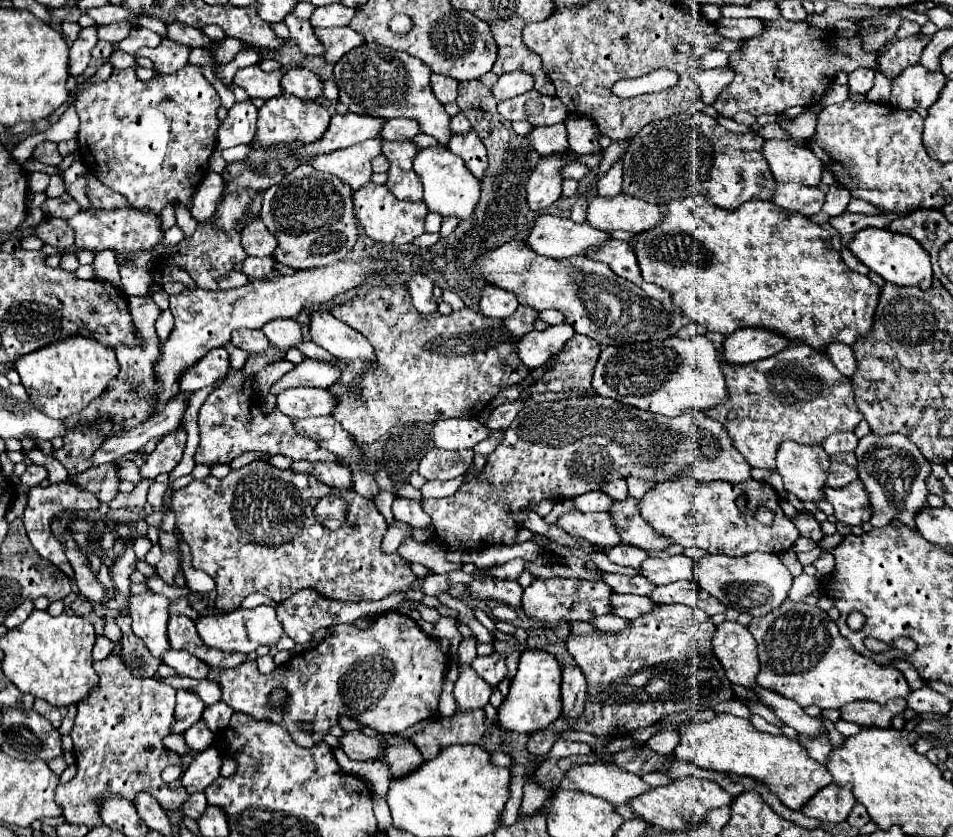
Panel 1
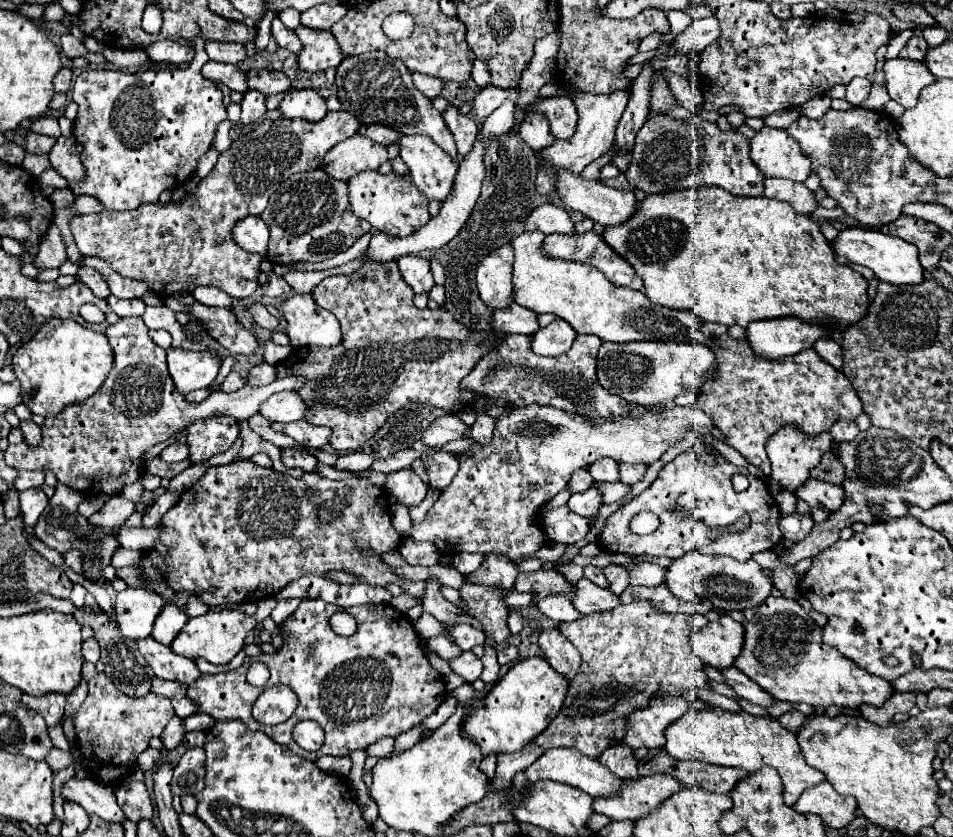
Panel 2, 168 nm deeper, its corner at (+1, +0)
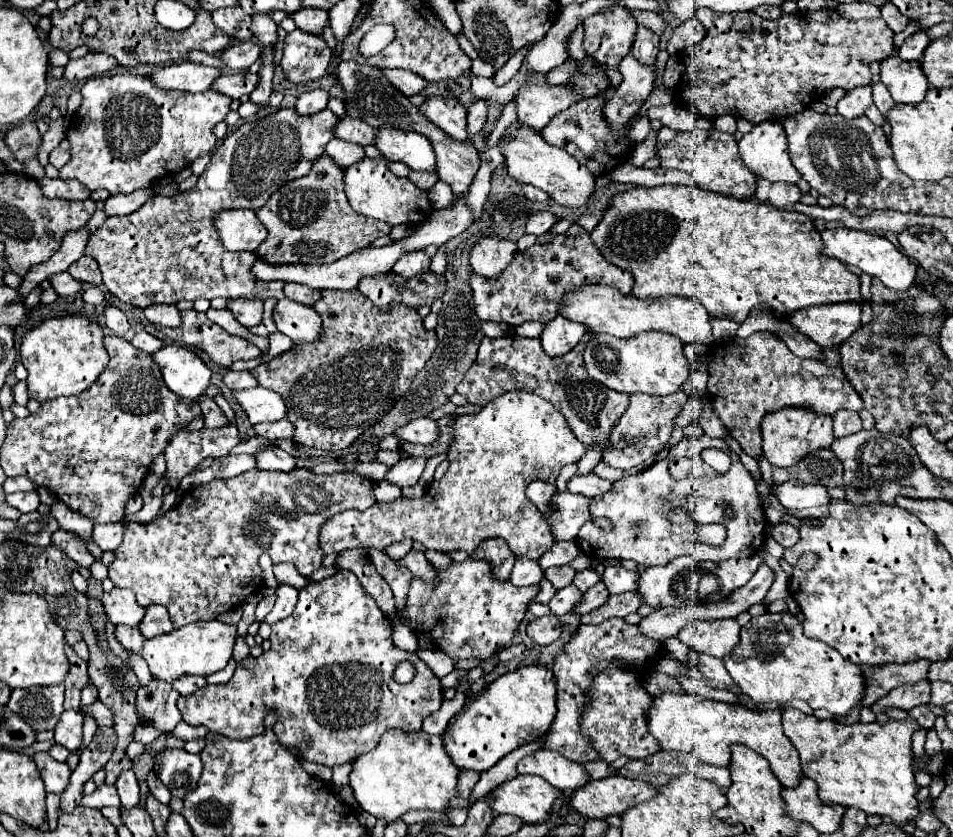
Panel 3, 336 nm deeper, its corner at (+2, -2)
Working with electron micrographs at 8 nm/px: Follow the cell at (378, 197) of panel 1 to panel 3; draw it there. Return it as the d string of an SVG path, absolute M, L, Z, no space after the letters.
M364 157L358 161L358 165L344 169L344 191L356 213L374 217L378 221L388 221L390 225L420 223L434 211L432 203L428 201L428 193L418 189L410 179L396 177L388 169L388 161L384 157L376 159Z

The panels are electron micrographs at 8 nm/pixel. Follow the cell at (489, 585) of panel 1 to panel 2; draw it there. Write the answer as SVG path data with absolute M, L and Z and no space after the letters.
M485 555L483 565L477 571L473 571L467 577L467 581L473 585L487 585L487 587L511 591L515 585L517 573L519 573L517 565L511 563L509 559L501 555Z

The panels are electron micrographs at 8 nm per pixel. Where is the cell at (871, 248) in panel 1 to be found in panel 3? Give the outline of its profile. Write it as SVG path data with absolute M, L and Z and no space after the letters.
M824 229L820 231L820 237L824 241L824 255L826 257L834 257L846 265L856 265L860 267L864 273L868 273L870 277L880 279L888 289L894 291L904 291L914 283L914 275L916 275L916 265L902 255L886 237L876 235L876 233L864 233L864 231L854 231L854 229Z

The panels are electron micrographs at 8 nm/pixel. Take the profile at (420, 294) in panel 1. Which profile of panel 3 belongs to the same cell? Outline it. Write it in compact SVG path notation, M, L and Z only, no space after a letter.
M426 251L404 253L404 257L400 257L400 261L396 261L396 265L392 267L392 271L396 271L402 277L420 275L420 273L424 273L428 269L430 269L430 257L428 257Z

